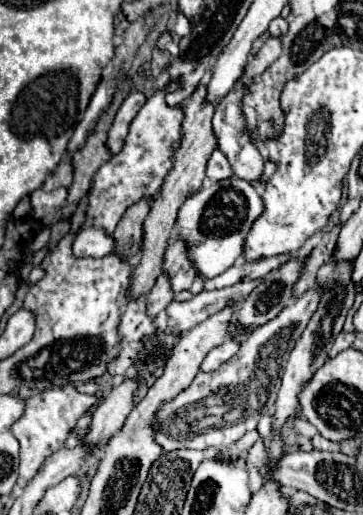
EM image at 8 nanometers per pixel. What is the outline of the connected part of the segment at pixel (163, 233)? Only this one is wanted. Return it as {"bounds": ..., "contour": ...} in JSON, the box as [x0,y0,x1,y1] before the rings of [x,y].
{"bounds":[131,87,215,299],"contour":[[[199,87],[191,97],[189,103],[185,107],[185,119],[183,119],[183,141],[179,141],[179,149],[175,149],[175,165],[171,167],[171,173],[167,173],[167,177],[163,179],[161,191],[155,197],[155,201],[151,203],[151,211],[143,221],[143,257],[139,261],[139,265],[133,269],[133,283],[131,283],[131,297],[139,299],[143,295],[147,295],[151,291],[151,287],[155,285],[155,279],[161,273],[161,265],[163,265],[163,253],[165,253],[165,245],[167,239],[173,231],[173,225],[177,221],[177,211],[183,205],[183,201],[187,201],[187,197],[191,197],[193,193],[197,193],[201,189],[201,183],[205,179],[205,167],[207,167],[207,159],[215,149],[215,135],[213,135],[213,127],[211,127],[211,117],[213,117],[215,105],[205,103],[205,87]]]}

